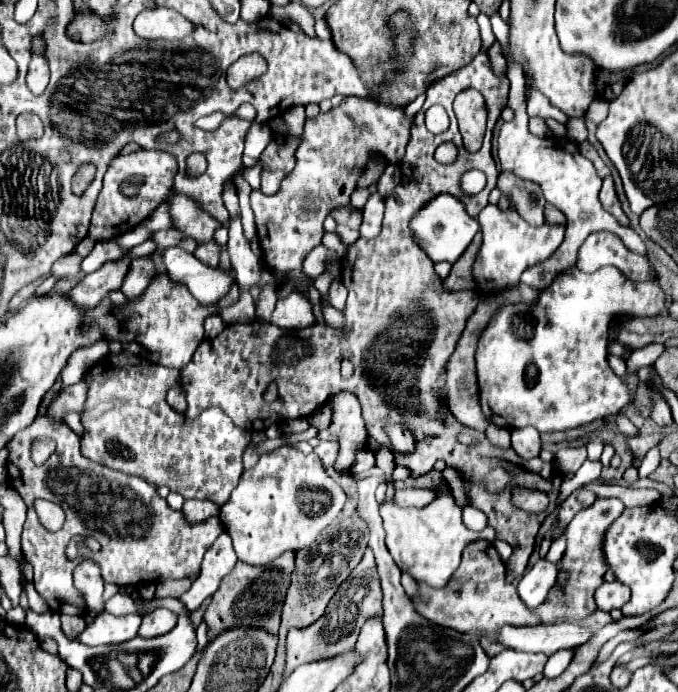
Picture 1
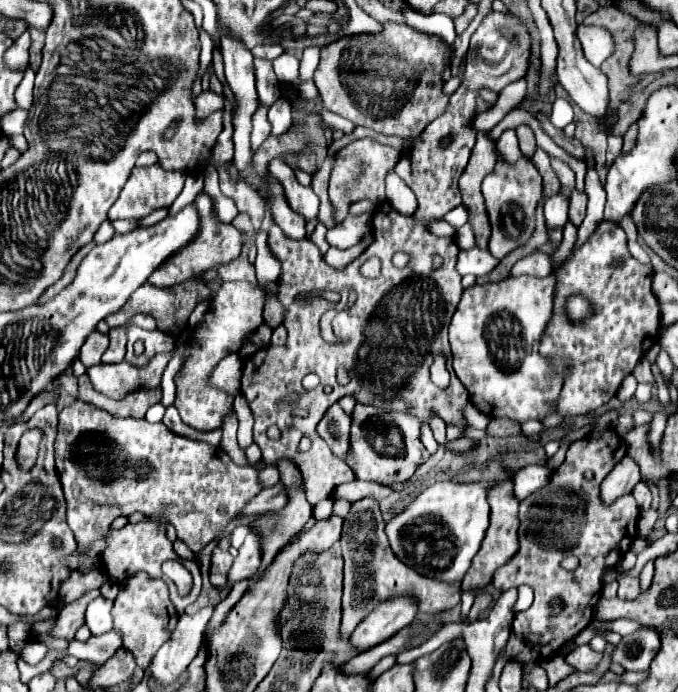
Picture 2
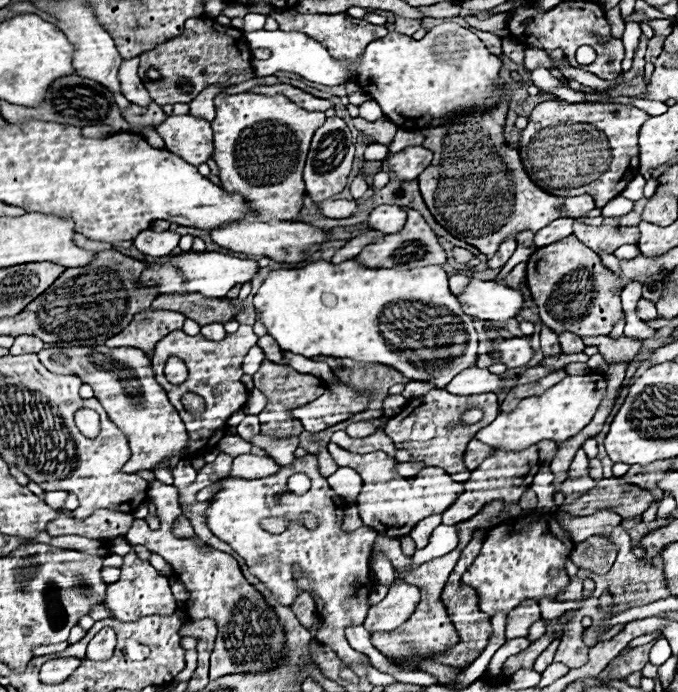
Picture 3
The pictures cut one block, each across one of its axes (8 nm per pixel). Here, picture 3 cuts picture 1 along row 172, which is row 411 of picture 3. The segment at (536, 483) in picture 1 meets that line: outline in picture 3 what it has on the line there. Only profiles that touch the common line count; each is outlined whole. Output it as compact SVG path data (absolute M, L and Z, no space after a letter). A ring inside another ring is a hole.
M430 390L416 398L418 404L410 412L410 406L406 406L400 414L388 420L384 432L394 440L398 450L408 450L410 462L422 462L424 466L438 466L444 468L454 482L466 482L470 478L470 472L462 464L462 454L466 450L466 444L474 438L478 430L488 426L498 416L498 398L494 392L478 394L478 396L454 396L446 390ZM468 408L482 408L484 418L474 426L460 426L460 416Z

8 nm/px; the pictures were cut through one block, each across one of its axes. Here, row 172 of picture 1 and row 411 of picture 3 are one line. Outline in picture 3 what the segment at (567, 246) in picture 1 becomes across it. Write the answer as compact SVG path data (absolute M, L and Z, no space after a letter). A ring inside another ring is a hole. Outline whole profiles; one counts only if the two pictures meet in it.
M602 374L566 376L556 386L548 388L542 396L524 398L514 412L498 414L498 418L490 426L476 434L476 440L502 450L524 450L542 440L554 440L558 446L562 446L566 440L570 440L590 424L606 396L606 386L608 384Z

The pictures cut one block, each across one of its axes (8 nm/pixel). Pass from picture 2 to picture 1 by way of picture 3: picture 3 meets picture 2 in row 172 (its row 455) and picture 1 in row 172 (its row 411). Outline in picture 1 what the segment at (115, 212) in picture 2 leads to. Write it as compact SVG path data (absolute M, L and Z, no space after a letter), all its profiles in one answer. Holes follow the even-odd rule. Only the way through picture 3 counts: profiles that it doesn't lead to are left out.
M138 150L126 156L116 156L104 174L104 186L92 212L92 224L90 224L88 236L94 242L100 242L100 240L108 240L108 238L114 238L116 234L136 228L140 222L148 218L148 214L160 202L168 198L176 170L178 170L176 158L166 152ZM132 176L138 176L138 178L132 178ZM124 180L126 180L126 192L120 192L120 186Z

